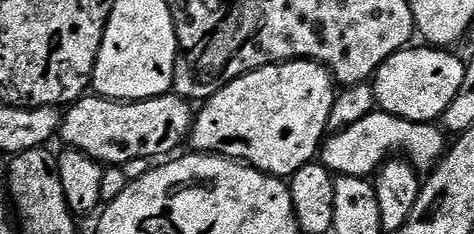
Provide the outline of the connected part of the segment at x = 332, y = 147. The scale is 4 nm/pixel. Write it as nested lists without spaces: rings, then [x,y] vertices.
[[[375,110],[372,114],[368,114],[368,118],[360,118],[360,122],[348,126],[343,132],[327,135],[320,149],[320,160],[329,172],[338,176],[370,178],[387,160],[391,159],[392,154],[401,154],[418,169],[419,173],[426,174],[438,165],[438,161],[446,155],[447,151],[447,133],[437,123],[417,124]]]

